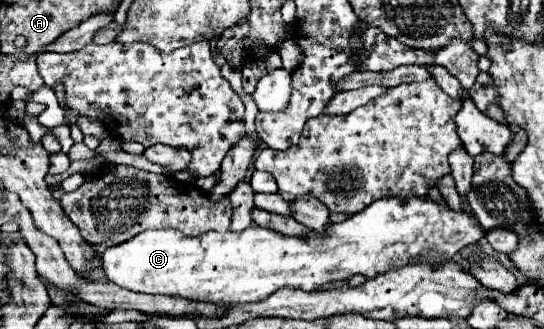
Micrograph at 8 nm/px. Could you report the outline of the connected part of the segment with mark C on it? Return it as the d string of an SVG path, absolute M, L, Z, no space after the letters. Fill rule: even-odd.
M382 198L348 220L332 224L330 234L324 236L314 234L314 238L290 238L260 226L252 226L244 232L206 232L200 236L184 236L178 230L160 228L146 230L122 244L106 248L100 258L108 280L132 292L170 294L214 304L242 304L266 300L280 288L300 288L310 292L326 282L346 280L354 274L372 278L382 270L394 270L398 266L410 264L410 258L426 258L426 254L446 254L446 258L452 258L460 248L478 242L484 234L486 232L472 216L466 212L454 212L448 206L438 206L430 198L408 202L398 198Z

